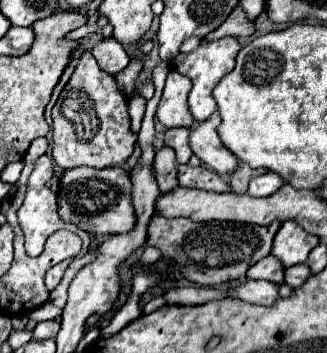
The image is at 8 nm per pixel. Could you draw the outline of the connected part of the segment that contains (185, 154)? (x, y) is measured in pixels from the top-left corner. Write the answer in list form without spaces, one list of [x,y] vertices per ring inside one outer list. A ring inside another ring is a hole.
[[[171,128],[165,132],[165,144],[177,152],[179,164],[187,164],[189,158],[193,156],[189,146],[189,132],[191,132],[189,128]]]

